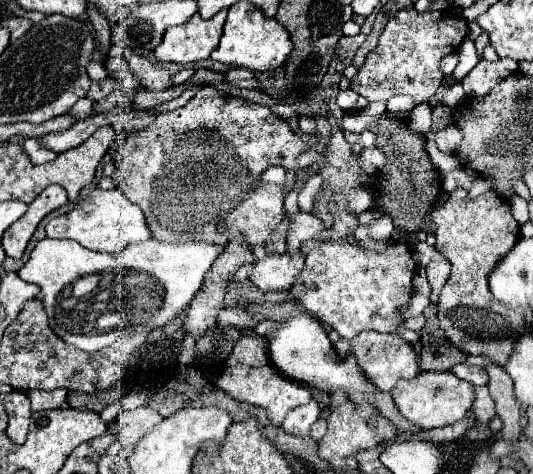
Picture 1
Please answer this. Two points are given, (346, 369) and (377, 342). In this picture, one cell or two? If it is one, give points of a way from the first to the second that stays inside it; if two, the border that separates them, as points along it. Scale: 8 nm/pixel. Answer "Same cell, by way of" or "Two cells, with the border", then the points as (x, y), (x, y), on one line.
Two cells, with the border (333, 344), (334, 357), (342, 360), (353, 355), (364, 377), (369, 379), (375, 385), (375, 388), (379, 390)

